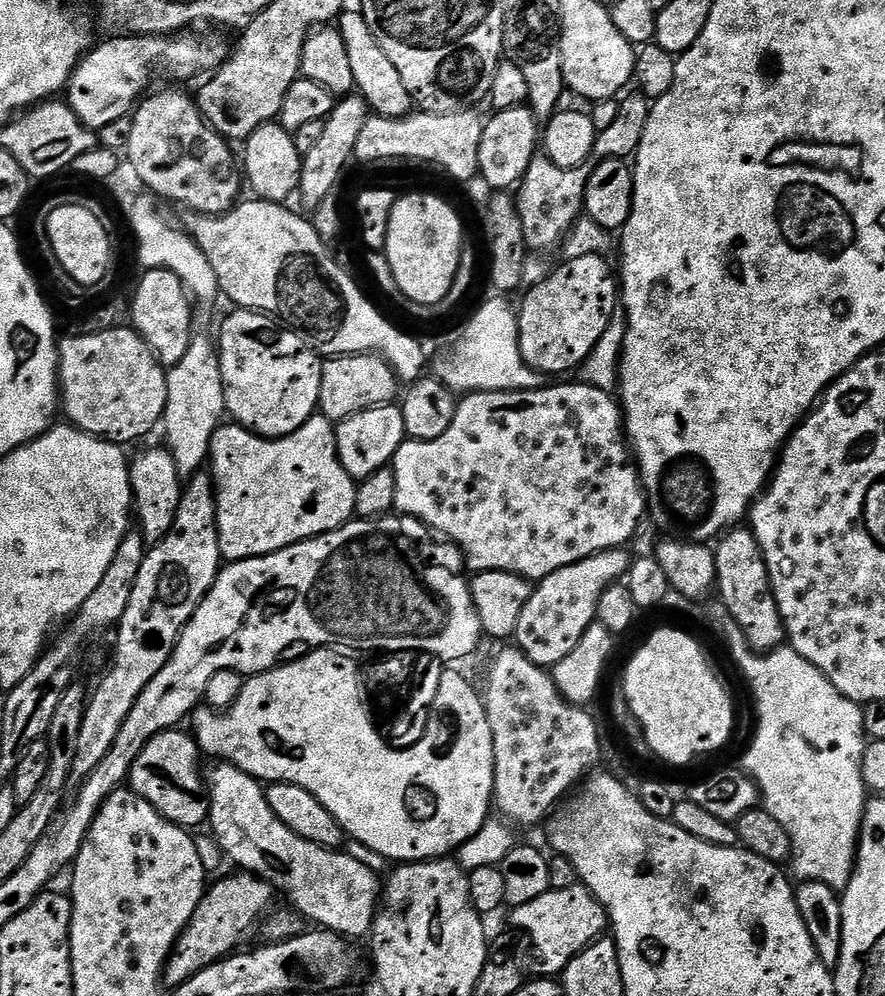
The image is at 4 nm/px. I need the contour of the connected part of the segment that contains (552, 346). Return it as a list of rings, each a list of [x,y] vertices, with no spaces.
[[[586,254],[582,258],[565,259],[556,269],[549,271],[544,279],[527,289],[524,301],[518,304],[516,325],[520,331],[522,358],[535,370],[548,378],[556,378],[559,372],[579,369],[585,358],[598,346],[612,315],[618,311],[618,276],[601,254]]]

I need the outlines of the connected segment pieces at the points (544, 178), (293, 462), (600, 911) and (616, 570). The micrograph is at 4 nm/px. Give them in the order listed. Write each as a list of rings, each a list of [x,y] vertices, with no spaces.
[[[625,95],[618,103],[618,115],[607,130],[596,134],[596,145],[592,158],[577,168],[554,166],[550,158],[543,154],[536,155],[530,162],[526,174],[520,180],[514,192],[518,218],[522,222],[522,234],[526,236],[529,249],[536,254],[552,252],[561,247],[568,238],[577,220],[584,212],[584,195],[590,182],[590,174],[598,164],[607,160],[628,160],[635,157],[638,146],[642,142],[642,134],[646,130],[646,118],[650,101],[645,96]]]
[[[323,414],[310,417],[298,430],[285,436],[258,436],[235,422],[221,423],[209,443],[208,460],[212,483],[216,485],[216,529],[220,554],[225,561],[269,556],[286,546],[341,528],[353,519],[357,481],[342,470],[333,421]]]
[[[577,882],[569,888],[552,888],[542,898],[526,902],[512,908],[512,924],[520,932],[528,935],[532,948],[536,951],[536,961],[532,964],[531,975],[536,978],[556,978],[564,967],[591,944],[601,939],[609,927],[608,913],[592,896],[592,891]]]
[[[611,548],[590,558],[582,558],[582,562],[562,566],[562,570],[554,570],[554,574],[539,580],[530,594],[530,602],[526,602],[522,610],[522,618],[518,618],[515,647],[524,652],[530,662],[545,670],[562,662],[562,658],[582,642],[582,634],[597,623],[598,598],[602,598],[611,584],[627,577],[633,557],[626,553],[624,548]]]

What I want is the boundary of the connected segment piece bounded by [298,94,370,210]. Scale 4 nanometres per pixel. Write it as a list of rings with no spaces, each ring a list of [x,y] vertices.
[[[349,94],[333,103],[332,112],[324,121],[318,143],[310,149],[310,154],[303,156],[300,161],[298,196],[304,199],[306,207],[312,208],[311,210],[319,209],[323,205],[320,203],[335,190],[348,159],[351,161],[355,157],[358,134],[361,133],[362,126],[366,126],[369,115],[368,104],[359,94]]]

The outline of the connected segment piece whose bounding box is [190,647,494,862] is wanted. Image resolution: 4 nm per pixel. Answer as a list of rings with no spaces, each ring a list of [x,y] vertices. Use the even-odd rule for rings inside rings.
[[[331,647],[317,648],[309,651],[307,653],[309,656],[304,656],[301,660],[294,661],[293,664],[281,662],[269,672],[259,672],[257,676],[247,677],[238,698],[226,710],[217,710],[207,706],[197,708],[191,717],[190,725],[192,724],[191,731],[194,733],[196,743],[200,746],[201,753],[205,757],[217,756],[215,758],[217,761],[233,764],[235,768],[242,769],[246,774],[250,774],[261,782],[302,786],[302,790],[314,794],[314,798],[318,798],[318,802],[322,802],[322,806],[326,806],[326,810],[334,814],[336,821],[344,827],[345,837],[352,839],[353,836],[362,847],[369,848],[376,856],[396,860],[392,862],[419,862],[439,860],[455,853],[467,840],[479,834],[484,824],[489,823],[488,811],[491,813],[494,808],[492,794],[494,790],[494,734],[490,734],[490,722],[486,718],[484,701],[477,685],[475,688],[458,670],[448,670],[448,680],[442,680],[444,688],[440,688],[440,693],[438,693],[440,700],[436,700],[436,708],[444,712],[440,720],[448,720],[448,724],[456,724],[456,744],[452,744],[452,752],[444,752],[444,756],[440,756],[440,748],[444,748],[444,744],[420,744],[416,752],[388,752],[388,748],[384,748],[380,740],[374,739],[370,709],[368,709],[366,698],[360,692],[360,684],[356,684],[357,661],[352,661],[350,657],[343,656],[340,652],[343,651],[333,650]]]

